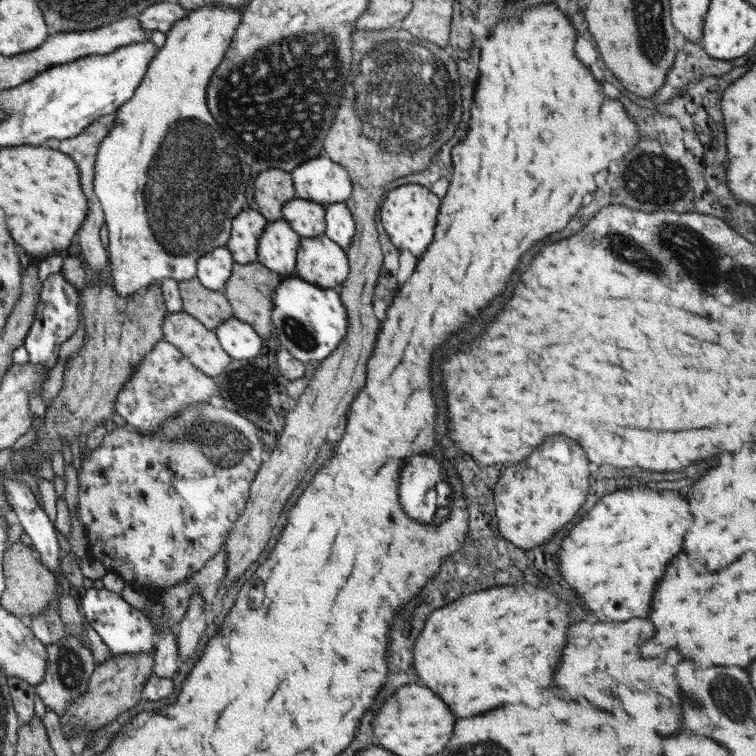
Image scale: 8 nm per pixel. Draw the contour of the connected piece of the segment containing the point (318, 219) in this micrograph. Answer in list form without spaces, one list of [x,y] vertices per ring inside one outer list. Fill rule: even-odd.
[[[295,197],[282,206],[282,218],[301,237],[316,238],[326,232],[325,207],[316,202]]]

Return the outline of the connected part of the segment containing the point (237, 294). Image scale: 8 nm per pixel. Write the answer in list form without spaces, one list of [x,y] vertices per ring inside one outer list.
[[[258,261],[246,265],[234,262],[232,276],[228,278],[228,284],[226,284],[226,288],[222,292],[233,308],[233,317],[252,326],[262,339],[268,339],[275,331],[272,321],[275,303],[272,300],[272,296],[274,296],[276,286],[283,279],[283,276],[266,268]]]

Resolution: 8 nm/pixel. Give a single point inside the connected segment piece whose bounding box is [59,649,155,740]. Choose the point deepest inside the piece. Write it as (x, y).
(116, 685)

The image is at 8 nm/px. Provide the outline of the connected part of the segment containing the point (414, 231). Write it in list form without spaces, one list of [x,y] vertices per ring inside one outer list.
[[[408,183],[400,185],[388,192],[380,204],[381,224],[388,236],[400,251],[409,250],[417,259],[426,252],[428,244],[434,240],[441,198],[428,187],[420,184]]]

